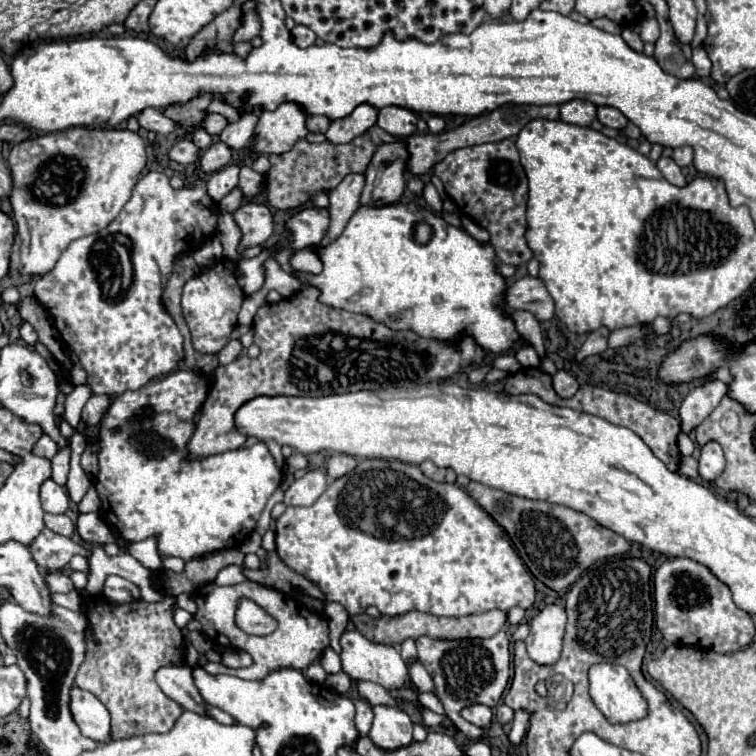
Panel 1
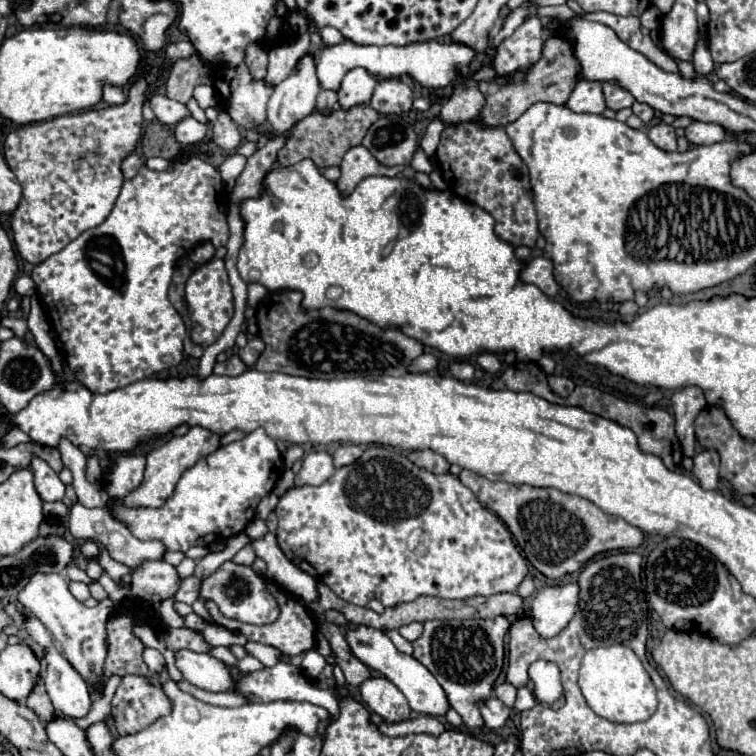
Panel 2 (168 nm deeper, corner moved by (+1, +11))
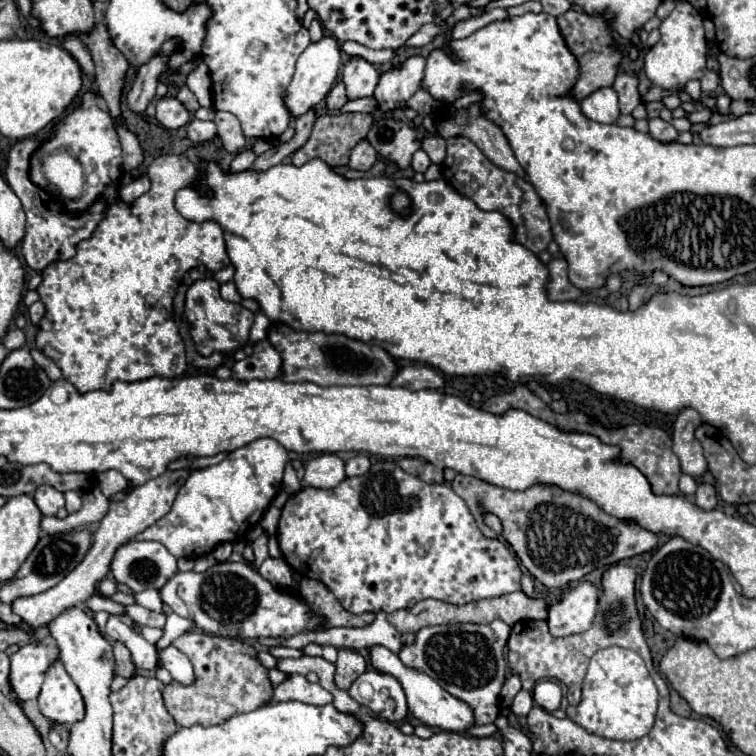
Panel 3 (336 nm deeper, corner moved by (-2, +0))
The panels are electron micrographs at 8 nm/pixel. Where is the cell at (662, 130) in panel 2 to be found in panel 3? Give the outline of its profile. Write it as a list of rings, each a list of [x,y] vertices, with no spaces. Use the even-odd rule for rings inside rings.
[[[654,117],[648,121],[650,123],[650,135],[658,141],[676,141],[678,139],[678,131],[672,127],[672,123],[662,121],[660,117]]]

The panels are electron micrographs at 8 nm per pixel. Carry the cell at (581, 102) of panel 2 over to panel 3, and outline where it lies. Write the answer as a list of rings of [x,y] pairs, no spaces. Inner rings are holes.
[[[612,87],[594,91],[592,95],[580,101],[580,107],[588,119],[598,121],[598,123],[616,123],[616,119],[620,117],[618,95]]]

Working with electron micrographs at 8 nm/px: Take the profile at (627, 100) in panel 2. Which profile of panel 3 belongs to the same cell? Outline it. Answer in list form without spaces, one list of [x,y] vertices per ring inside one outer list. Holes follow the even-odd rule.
[[[618,73],[612,87],[620,97],[620,111],[622,113],[632,113],[636,109],[636,105],[640,103],[636,73]]]

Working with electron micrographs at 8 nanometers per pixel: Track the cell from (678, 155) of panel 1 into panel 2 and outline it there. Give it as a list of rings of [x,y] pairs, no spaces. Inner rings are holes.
[[[693,122],[685,128],[685,138],[689,144],[695,146],[709,146],[715,142],[727,140],[727,132],[719,124],[705,124],[705,122]]]

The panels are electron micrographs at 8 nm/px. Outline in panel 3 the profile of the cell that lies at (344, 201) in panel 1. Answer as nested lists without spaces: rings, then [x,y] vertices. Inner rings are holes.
[[[362,139],[362,141],[352,149],[350,167],[352,167],[352,169],[358,169],[358,171],[368,171],[368,169],[376,163],[376,159],[378,159],[376,149],[368,143],[368,139]]]

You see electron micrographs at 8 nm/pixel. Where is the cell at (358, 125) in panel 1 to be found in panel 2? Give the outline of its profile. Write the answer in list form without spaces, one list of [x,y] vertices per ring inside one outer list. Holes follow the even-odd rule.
[[[355,68],[347,72],[347,76],[341,82],[339,88],[339,106],[341,108],[355,108],[355,106],[367,106],[373,94],[377,80],[367,74],[363,68]]]

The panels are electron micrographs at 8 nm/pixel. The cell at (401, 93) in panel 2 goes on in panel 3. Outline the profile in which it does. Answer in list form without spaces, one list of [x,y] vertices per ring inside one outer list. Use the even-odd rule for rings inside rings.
[[[412,55],[400,67],[392,67],[380,75],[374,97],[378,99],[378,107],[386,113],[394,107],[406,107],[406,101],[420,89],[424,77],[424,57]]]

